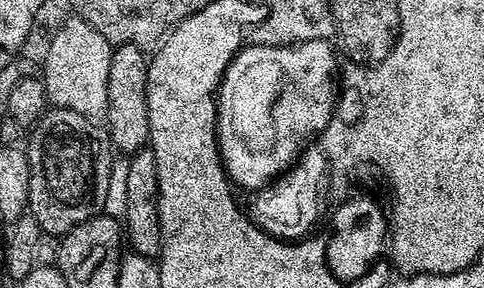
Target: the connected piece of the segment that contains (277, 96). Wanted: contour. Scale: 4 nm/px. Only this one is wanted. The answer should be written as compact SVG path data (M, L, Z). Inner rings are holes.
M323 40L302 41L297 46L278 46L278 45L255 45L250 44L244 46L240 52L233 57L233 61L225 69L225 73L221 80L221 86L218 89L217 97L217 136L218 149L221 153L222 165L225 168L226 176L238 187L251 189L250 191L258 191L277 179L283 172L288 170L289 164L292 164L299 157L302 149L306 146L316 132L324 132L326 126L333 116L333 111L339 101L339 59L333 46Z

